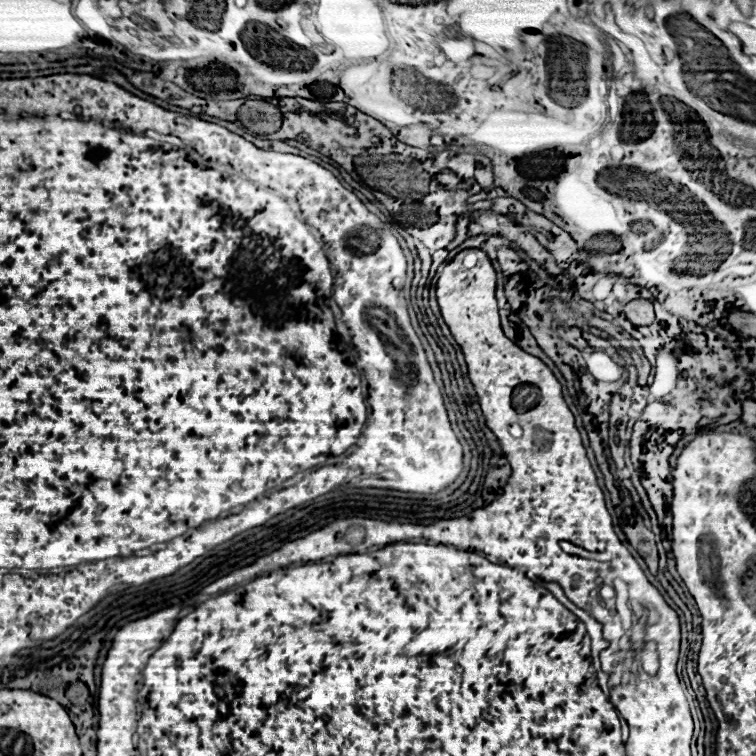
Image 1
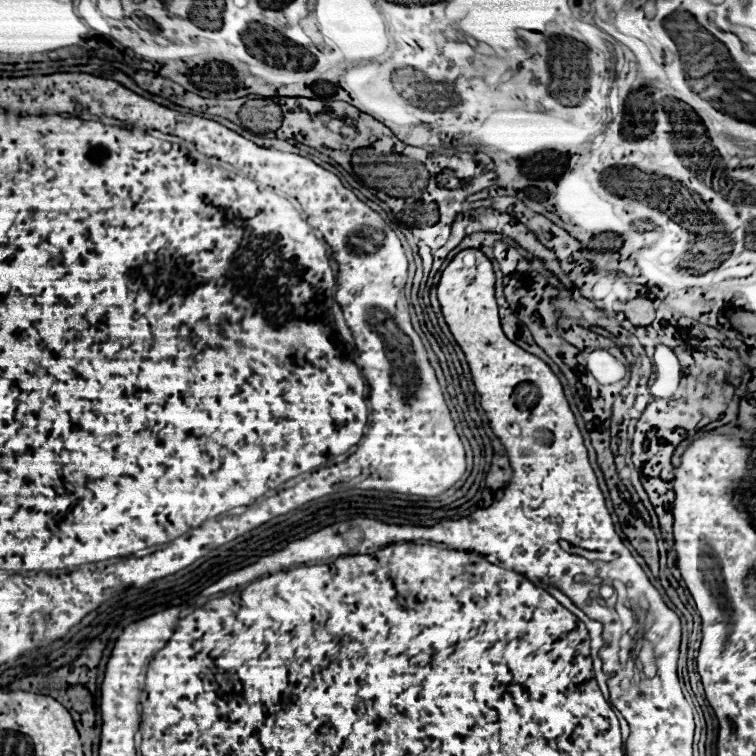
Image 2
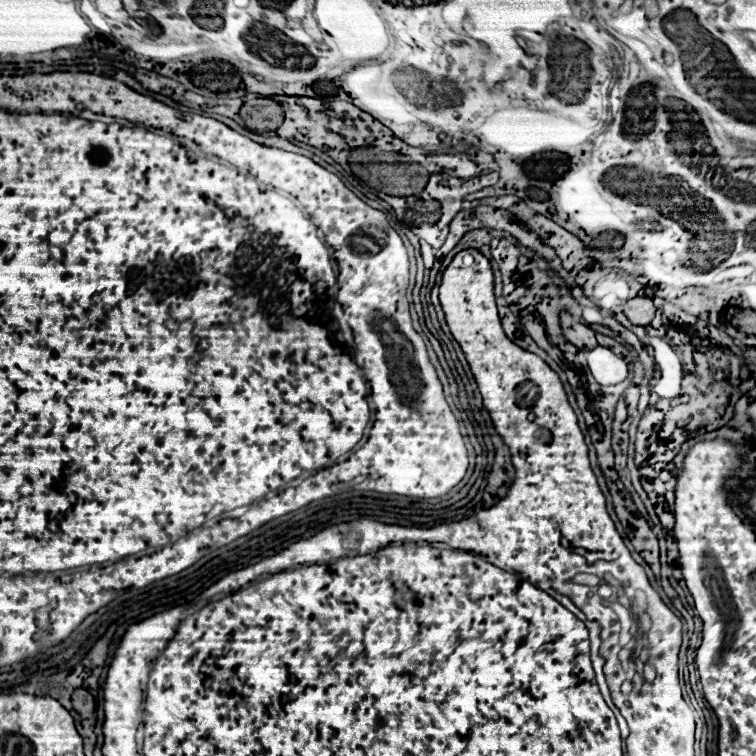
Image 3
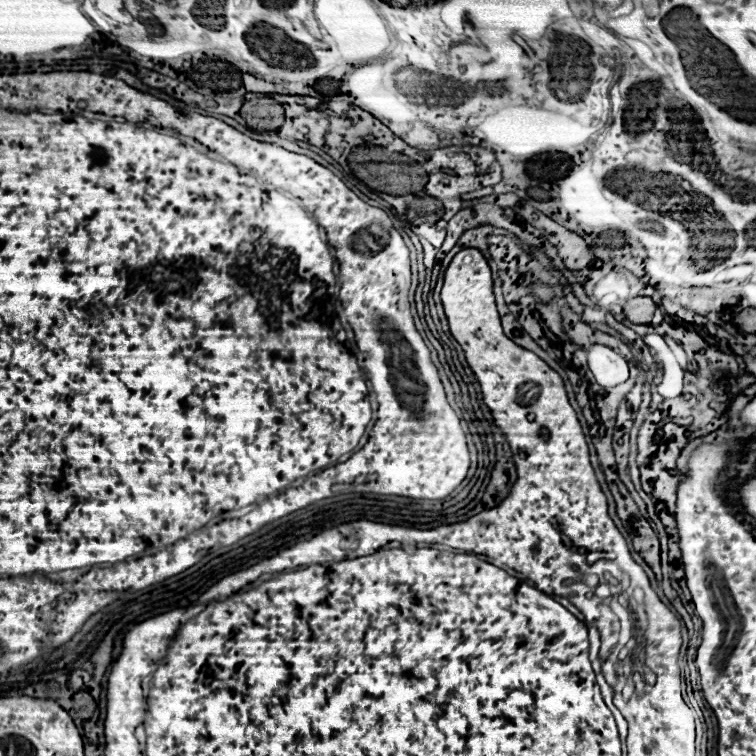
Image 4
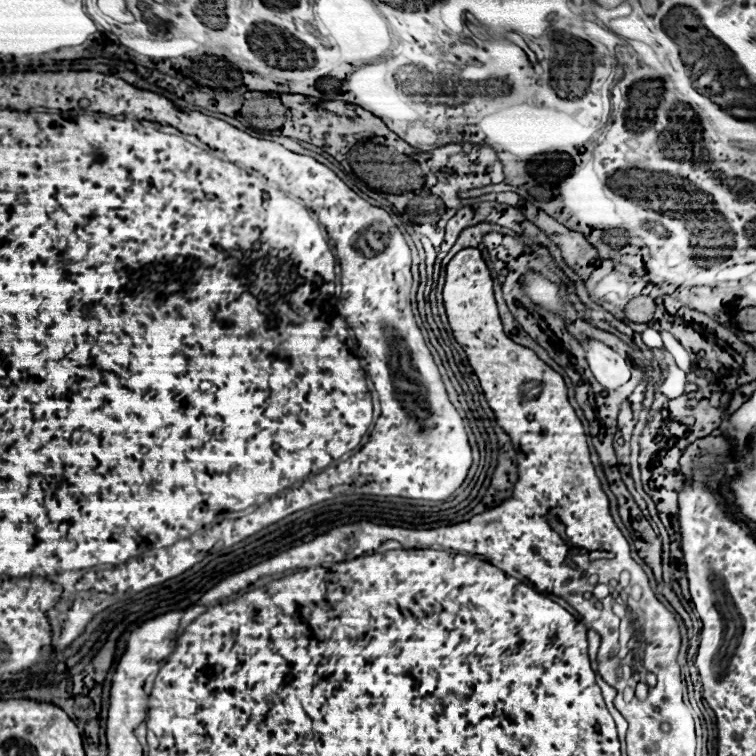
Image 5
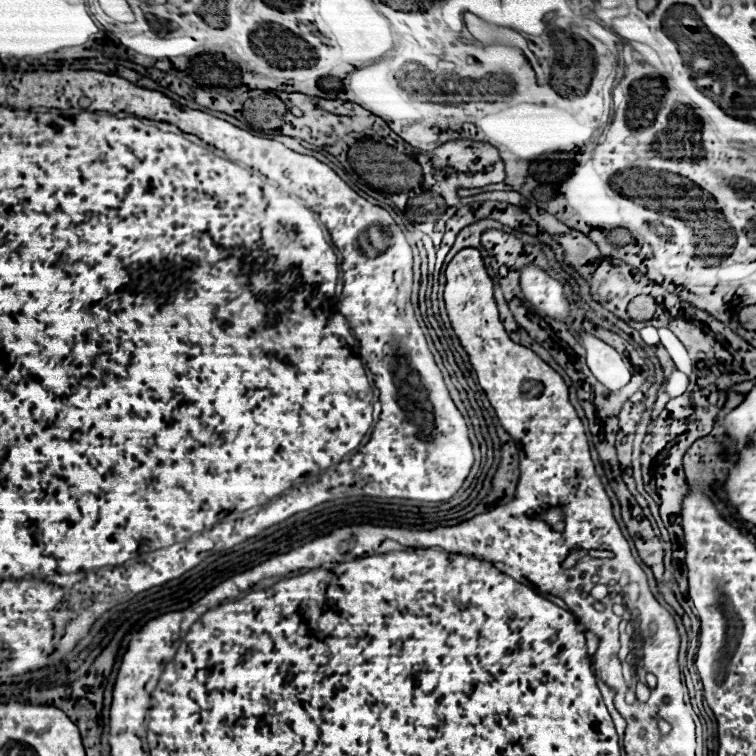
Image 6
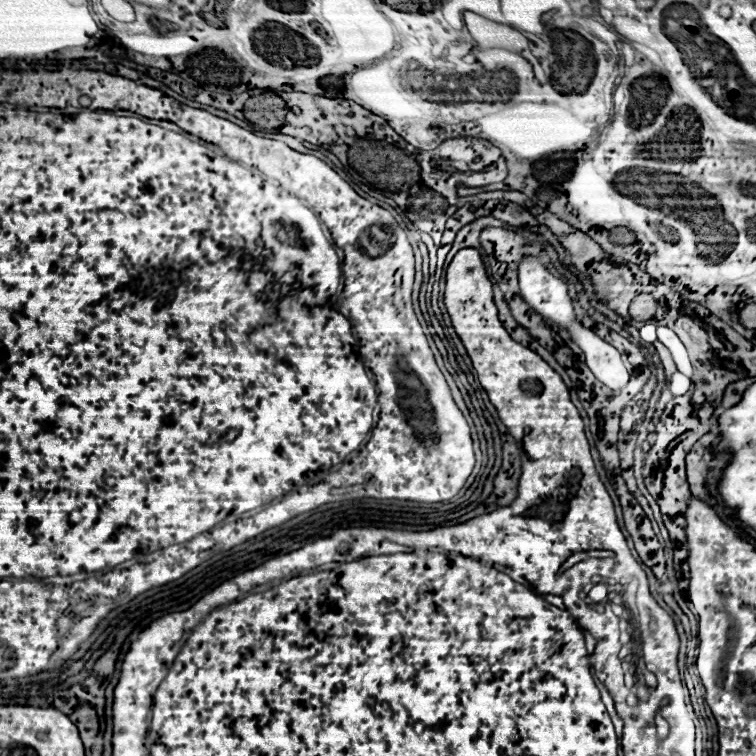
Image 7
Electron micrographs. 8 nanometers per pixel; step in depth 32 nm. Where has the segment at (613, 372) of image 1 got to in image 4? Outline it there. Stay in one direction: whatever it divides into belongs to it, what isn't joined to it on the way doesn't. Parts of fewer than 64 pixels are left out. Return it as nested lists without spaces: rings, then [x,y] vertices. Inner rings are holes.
[[[594,344],[588,350],[588,366],[600,386],[618,386],[628,380],[628,364],[622,356],[602,344]]]

